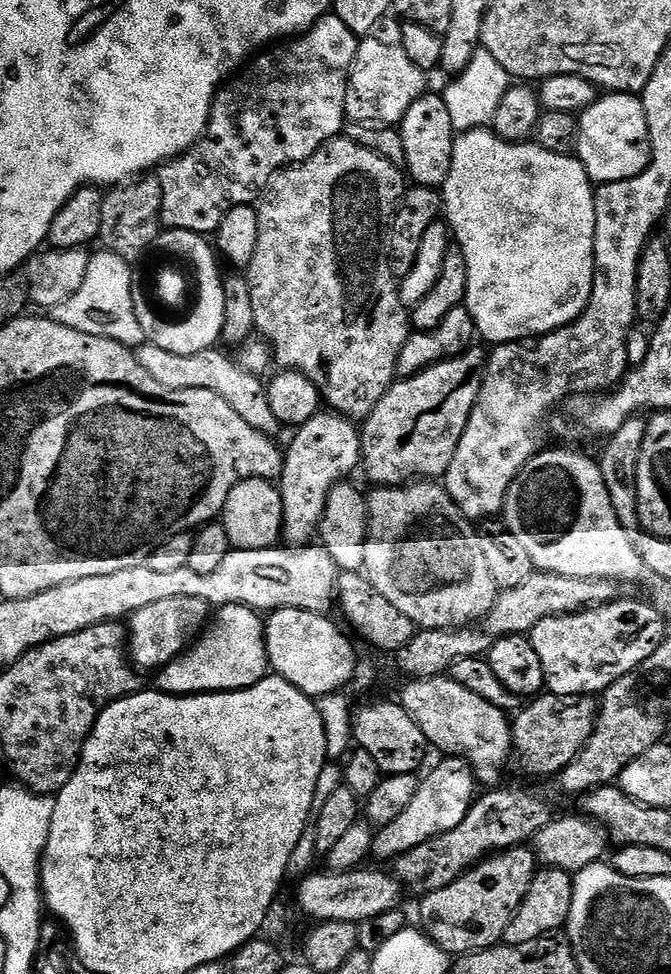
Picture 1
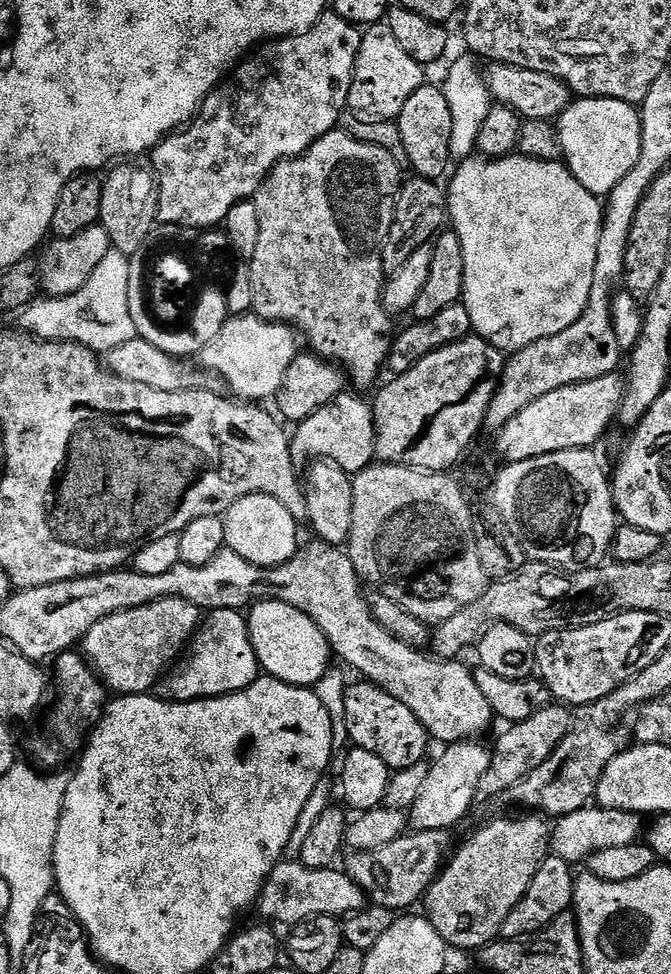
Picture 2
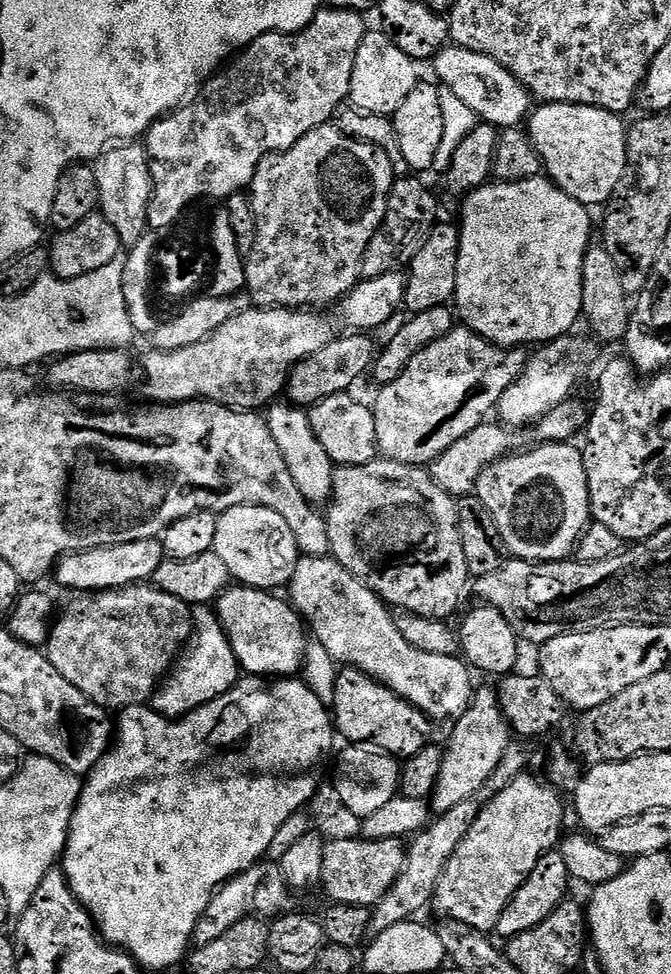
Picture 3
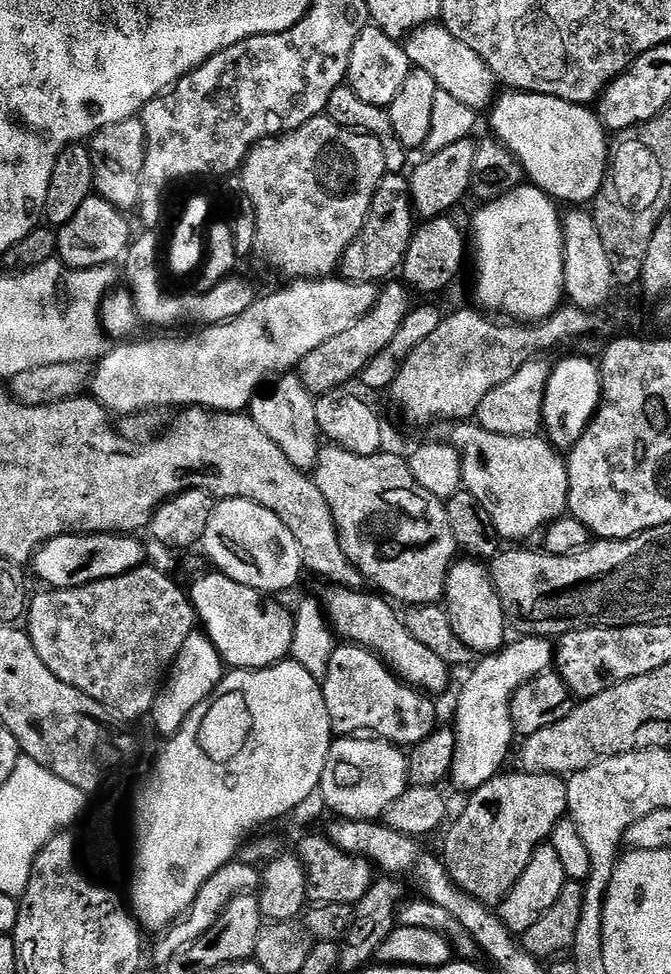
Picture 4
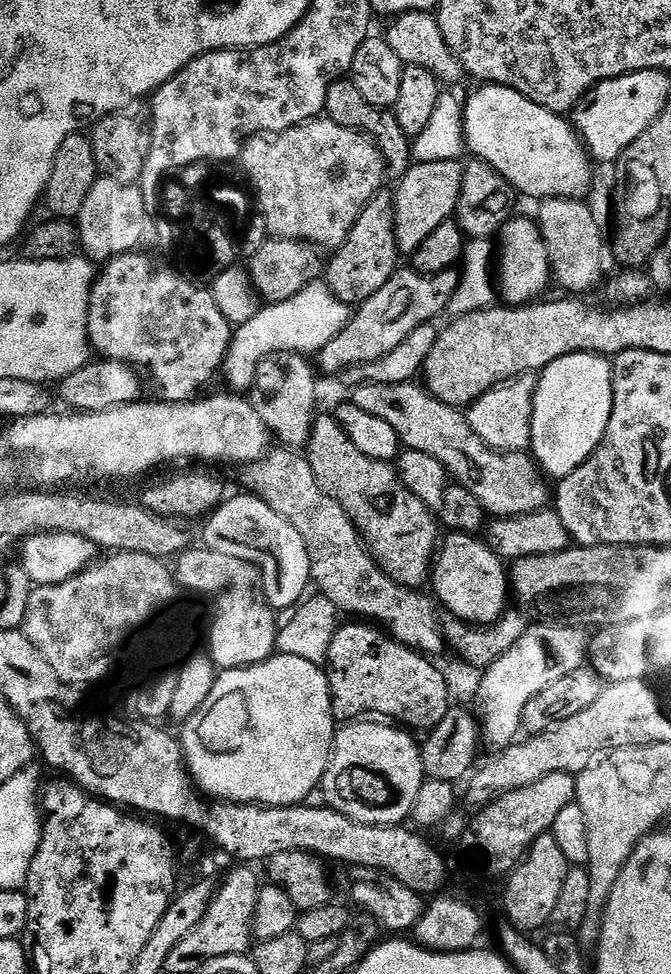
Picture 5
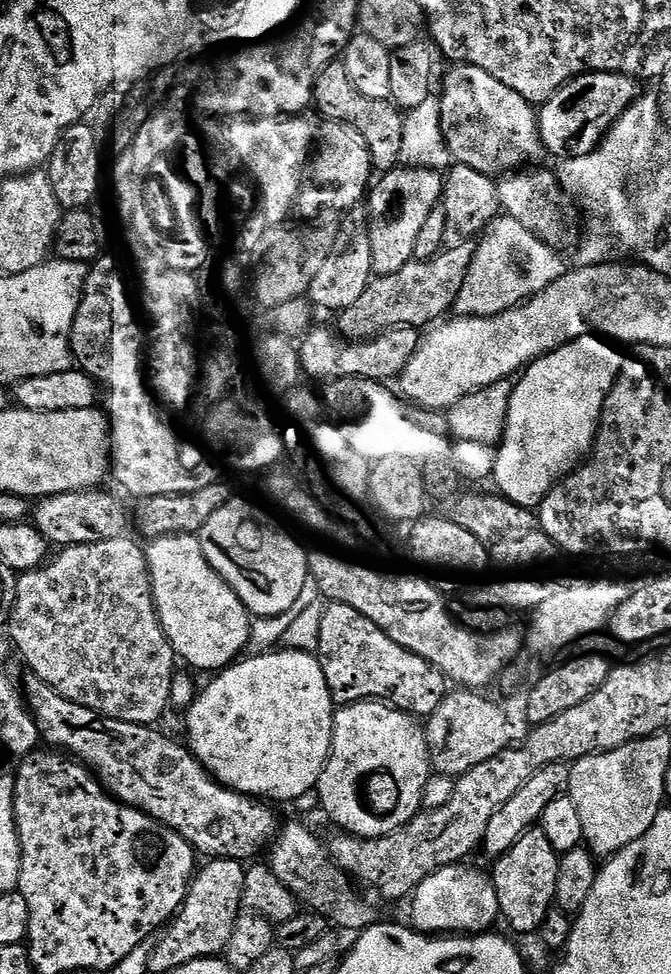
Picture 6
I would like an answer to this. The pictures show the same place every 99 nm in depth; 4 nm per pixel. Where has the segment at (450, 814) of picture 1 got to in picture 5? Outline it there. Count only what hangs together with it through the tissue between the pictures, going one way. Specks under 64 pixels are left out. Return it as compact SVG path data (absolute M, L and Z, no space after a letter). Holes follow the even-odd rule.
M536 622L528 626L522 638L515 642L510 650L502 654L492 665L483 669L480 685L476 688L476 708L474 716L478 721L479 735L489 753L497 754L503 752L505 748L513 745L514 741L521 735L520 719L522 710L526 710L526 702L534 698L546 686L551 686L553 682L559 682L561 678L566 678L566 674L574 674L579 668L586 664L586 636L579 628L567 628L561 624L549 624L547 622Z

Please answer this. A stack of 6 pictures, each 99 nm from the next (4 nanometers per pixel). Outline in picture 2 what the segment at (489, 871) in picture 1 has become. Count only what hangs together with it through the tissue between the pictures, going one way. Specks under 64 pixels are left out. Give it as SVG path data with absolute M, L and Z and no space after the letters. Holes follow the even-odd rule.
M540 814L516 815L520 816L504 816L501 820L482 825L456 853L451 853L440 875L424 893L422 905L426 919L432 923L434 930L438 930L449 949L483 950L493 940L501 939L502 922L506 922L506 918L510 918L510 910L522 902L522 894L530 890L530 882L534 882L534 874L538 874L538 866L542 866L550 854L553 825Z

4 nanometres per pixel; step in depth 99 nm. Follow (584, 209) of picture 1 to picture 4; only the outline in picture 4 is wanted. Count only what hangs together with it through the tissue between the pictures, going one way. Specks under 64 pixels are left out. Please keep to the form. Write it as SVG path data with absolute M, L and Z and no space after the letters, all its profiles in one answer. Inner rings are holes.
M524 182L480 208L472 224L474 290L480 306L492 314L505 312L505 317L516 322L555 316L566 300L564 222L557 201L535 184Z

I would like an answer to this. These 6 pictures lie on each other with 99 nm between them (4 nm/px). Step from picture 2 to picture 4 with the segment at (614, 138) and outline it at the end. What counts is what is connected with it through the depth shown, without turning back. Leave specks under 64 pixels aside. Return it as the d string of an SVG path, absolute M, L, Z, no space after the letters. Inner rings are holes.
M508 90L492 105L490 115L491 135L514 153L516 161L524 168L525 177L546 195L557 202L565 200L568 206L588 206L601 195L600 187L603 184L605 187L610 176L610 136L591 107L571 104L562 98L543 96L537 92Z

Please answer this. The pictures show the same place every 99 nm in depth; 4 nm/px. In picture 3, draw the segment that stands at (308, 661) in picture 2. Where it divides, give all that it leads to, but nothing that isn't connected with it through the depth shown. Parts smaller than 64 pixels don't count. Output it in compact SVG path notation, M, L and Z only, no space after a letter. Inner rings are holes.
M232 586L215 601L214 611L222 624L226 625L228 636L234 641L236 657L241 669L252 678L292 678L303 669L305 656L310 645L310 636L299 612L287 599L279 600L279 595L263 588Z

